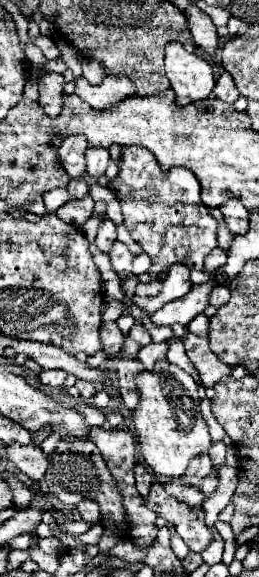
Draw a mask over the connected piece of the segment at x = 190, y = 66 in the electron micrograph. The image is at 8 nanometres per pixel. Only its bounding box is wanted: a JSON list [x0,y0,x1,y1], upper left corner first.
[166,42,214,106]

